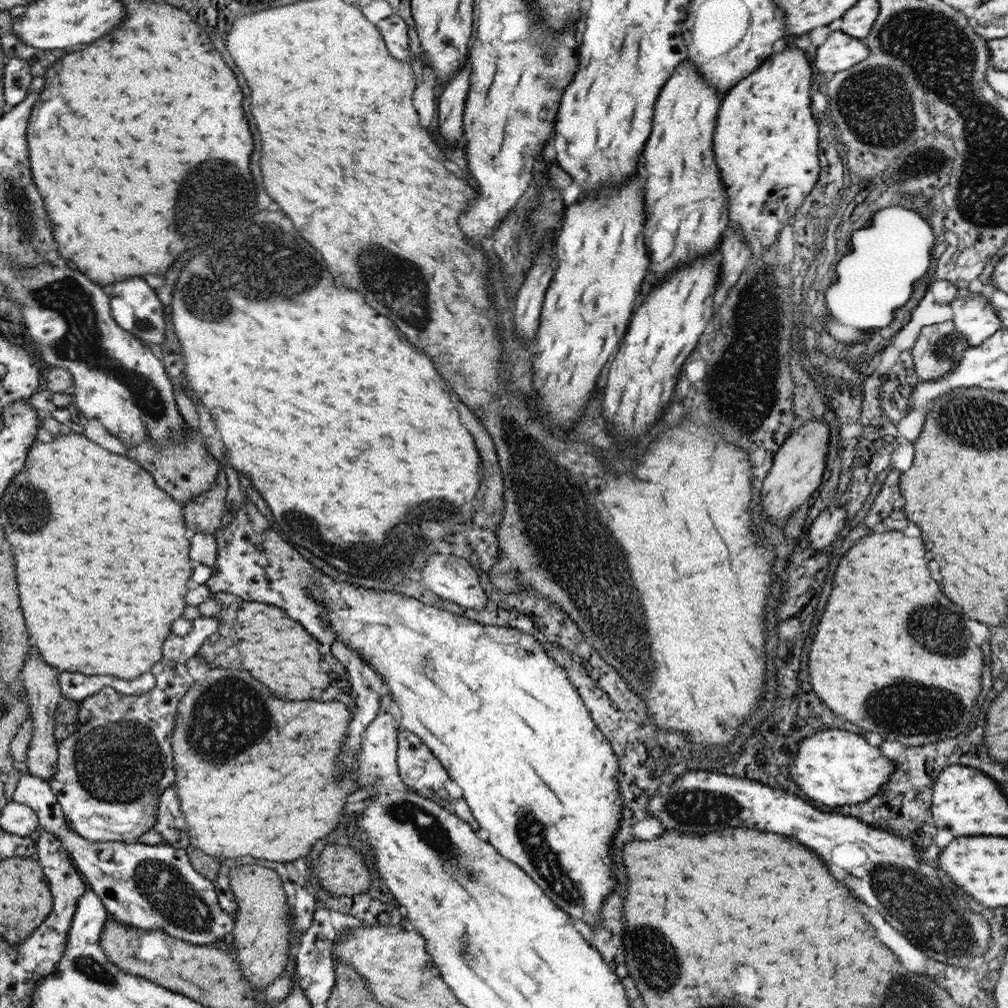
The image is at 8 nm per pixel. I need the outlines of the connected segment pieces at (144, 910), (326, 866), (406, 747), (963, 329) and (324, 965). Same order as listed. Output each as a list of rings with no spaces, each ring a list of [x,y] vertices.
[[[22,774],[17,783],[12,801],[28,806],[39,818],[39,832],[54,834],[64,848],[72,853],[80,872],[87,878],[89,888],[94,890],[103,900],[111,919],[121,922],[132,928],[140,928],[142,931],[163,930],[170,936],[188,941],[192,944],[213,946],[226,934],[234,932],[234,916],[224,912],[219,904],[218,891],[211,880],[204,878],[196,872],[192,866],[186,849],[179,849],[166,844],[138,844],[136,842],[98,842],[85,840],[74,830],[67,827],[64,822],[65,814],[52,793],[49,782],[44,778],[38,778],[34,774]]]
[[[336,843],[326,845],[312,865],[312,876],[318,878],[323,886],[320,890],[331,892],[331,897],[336,897],[337,895],[358,896],[358,894],[367,892],[368,887],[372,884],[372,872],[370,872],[366,854],[362,850],[349,845],[344,846]]]
[[[399,727],[397,766],[400,779],[412,790],[432,788],[439,791],[448,780],[448,772],[421,738]]]
[[[982,293],[979,294],[980,296],[974,298],[955,299],[948,306],[952,308],[952,322],[969,346],[982,344],[1002,328],[992,304],[982,296]]]
[[[326,908],[316,910],[315,914],[312,915],[311,926],[302,934],[299,949],[295,954],[295,980],[298,987],[311,1001],[312,1006],[327,1002],[335,988],[336,975],[332,950],[335,950],[337,935],[332,923],[330,923],[330,912]]]

